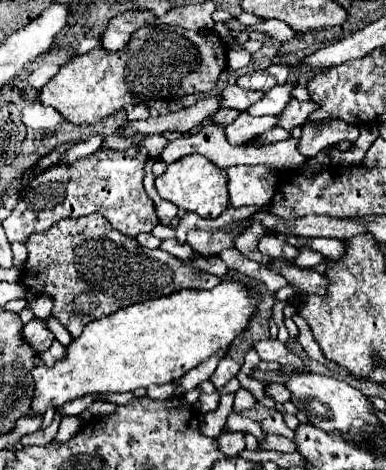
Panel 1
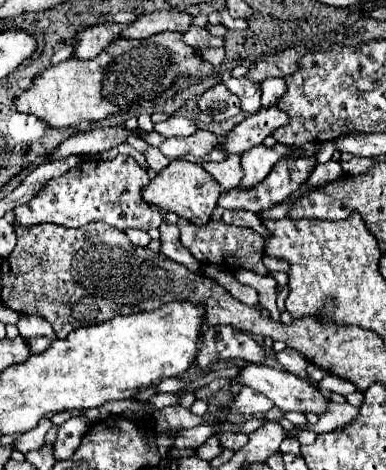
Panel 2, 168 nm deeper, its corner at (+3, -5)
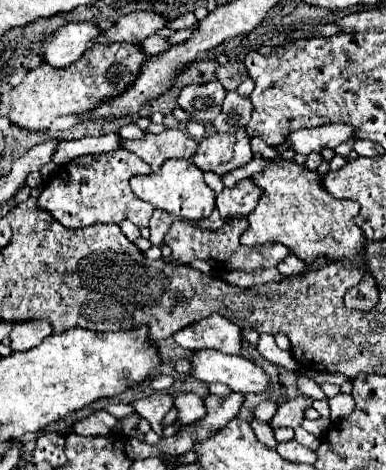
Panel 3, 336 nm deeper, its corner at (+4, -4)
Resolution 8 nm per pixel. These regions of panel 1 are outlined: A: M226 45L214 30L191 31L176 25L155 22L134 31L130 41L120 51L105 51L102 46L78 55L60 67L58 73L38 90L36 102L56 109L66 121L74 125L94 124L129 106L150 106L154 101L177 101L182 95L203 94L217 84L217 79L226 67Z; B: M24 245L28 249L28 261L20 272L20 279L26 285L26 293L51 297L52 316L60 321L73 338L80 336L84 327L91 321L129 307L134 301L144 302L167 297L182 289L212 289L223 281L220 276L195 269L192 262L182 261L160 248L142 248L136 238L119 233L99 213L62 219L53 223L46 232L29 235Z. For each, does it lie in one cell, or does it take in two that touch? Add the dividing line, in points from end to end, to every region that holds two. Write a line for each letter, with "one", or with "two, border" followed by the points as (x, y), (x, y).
A: one
B: one

